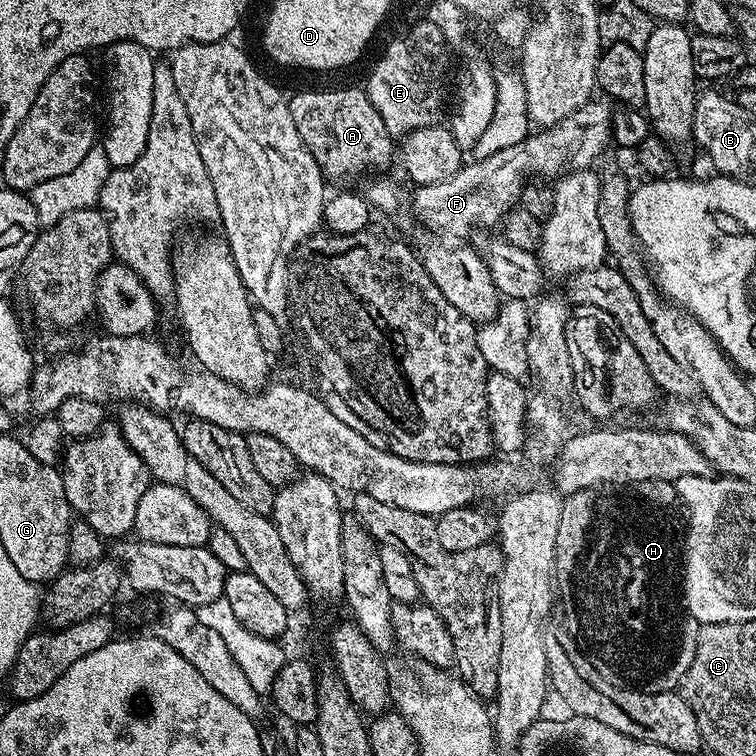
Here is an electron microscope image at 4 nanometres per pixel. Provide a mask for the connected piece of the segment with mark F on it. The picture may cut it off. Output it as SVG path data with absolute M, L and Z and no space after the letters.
M604 98L588 101L574 113L558 123L543 127L538 131L529 133L522 142L498 150L490 154L488 158L472 160L465 163L460 170L446 181L433 183L432 185L418 186L410 196L410 208L416 211L417 218L434 230L445 230L454 238L462 238L476 224L496 225L508 215L519 203L519 196L525 186L528 174L534 172L554 172L558 168L571 171L586 170L592 166L592 162L603 152L604 146L611 143L613 105Z

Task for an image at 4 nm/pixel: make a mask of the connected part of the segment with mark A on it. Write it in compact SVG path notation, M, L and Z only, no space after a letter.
M363 87L300 92L297 96L289 95L287 99L298 134L317 160L325 181L356 180L359 176L367 177L387 169L384 167L392 160L394 138L386 130L382 117L378 110L374 110Z

